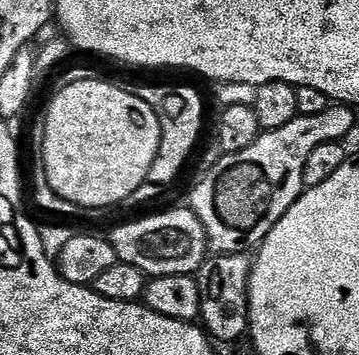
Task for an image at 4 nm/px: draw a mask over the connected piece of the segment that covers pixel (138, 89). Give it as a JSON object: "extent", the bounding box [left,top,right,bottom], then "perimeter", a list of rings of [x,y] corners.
{"extent":[127,83,205,183],"perimeter":[[[153,83],[128,84],[127,90],[135,97],[147,101],[151,109],[159,117],[161,140],[159,153],[155,153],[155,161],[149,170],[148,182],[173,183],[181,175],[181,170],[189,163],[197,142],[201,139],[201,130],[205,127],[205,103],[201,95],[193,87],[156,87]]]}

